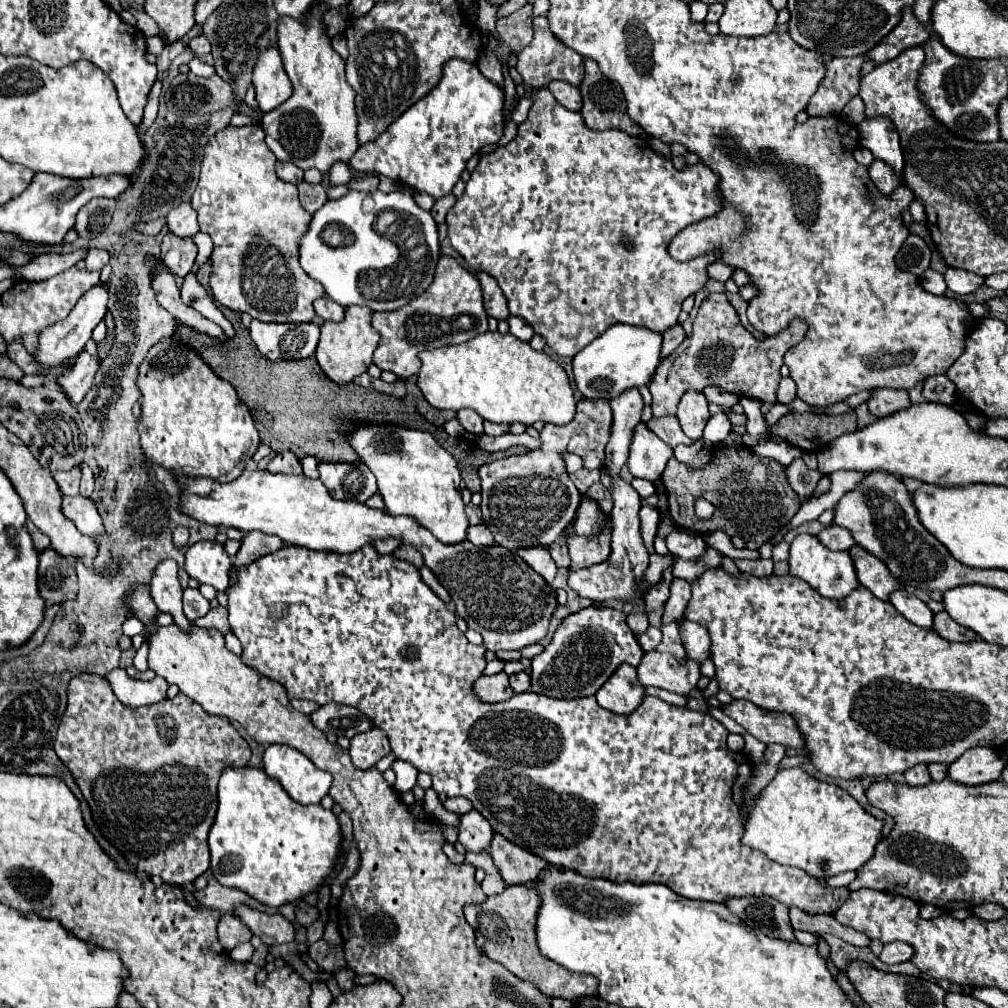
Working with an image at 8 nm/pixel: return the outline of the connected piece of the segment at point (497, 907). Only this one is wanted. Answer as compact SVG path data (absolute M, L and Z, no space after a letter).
M510 885L504 889L502 895L494 895L494 897L488 897L484 903L464 907L464 915L476 933L478 947L490 959L502 963L516 977L534 983L546 997L564 997L576 1003L582 997L596 995L598 981L594 977L566 971L538 951L534 923L536 923L540 905L542 905L542 899L538 899L538 893L534 893L534 889L528 889L526 885Z

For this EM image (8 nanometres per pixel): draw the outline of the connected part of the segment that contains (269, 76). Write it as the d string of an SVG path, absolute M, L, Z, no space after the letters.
M276 47L266 49L258 57L252 85L256 89L256 101L262 113L276 109L292 95L292 83L282 67L280 51Z

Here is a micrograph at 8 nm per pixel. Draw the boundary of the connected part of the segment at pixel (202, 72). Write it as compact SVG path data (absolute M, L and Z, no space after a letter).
M195 56L188 64L192 73L199 77L211 77L216 74L214 67L203 62L199 57Z

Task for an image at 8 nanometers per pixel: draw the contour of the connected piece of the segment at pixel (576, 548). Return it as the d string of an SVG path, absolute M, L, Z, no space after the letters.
M606 515L606 527L596 535L596 537L582 537L572 531L572 525L566 527L568 533L568 549L570 549L570 559L572 571L604 563L610 557L610 529L608 529L610 517Z

